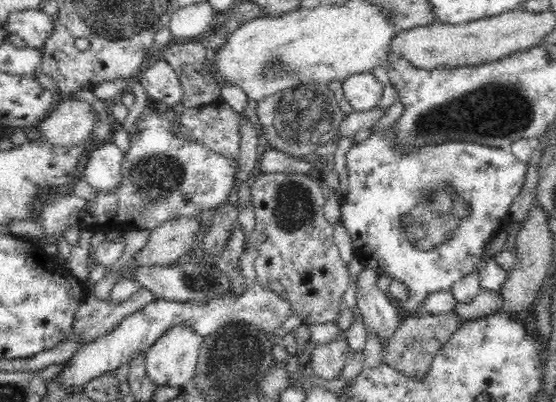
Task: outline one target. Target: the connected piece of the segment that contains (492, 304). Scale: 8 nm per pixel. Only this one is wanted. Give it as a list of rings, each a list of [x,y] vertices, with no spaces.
[[[498,289],[493,291],[482,291],[475,296],[473,301],[469,303],[457,302],[453,312],[456,313],[459,322],[464,324],[472,320],[487,318],[489,315],[495,314],[502,304]]]

